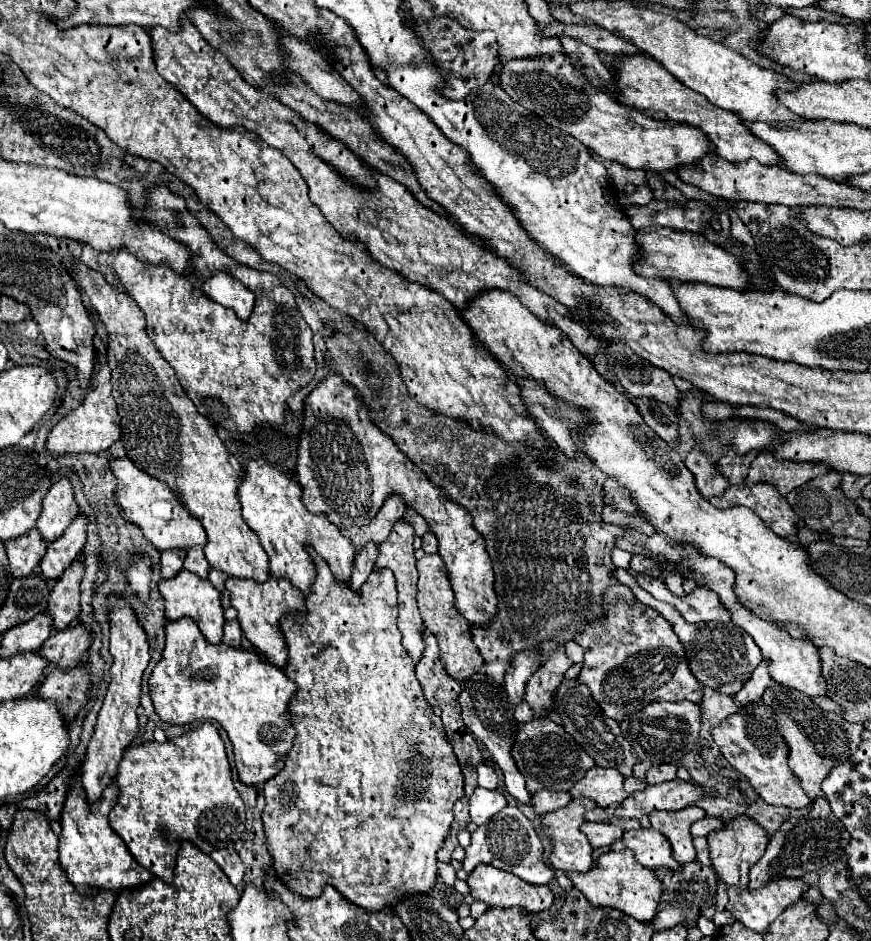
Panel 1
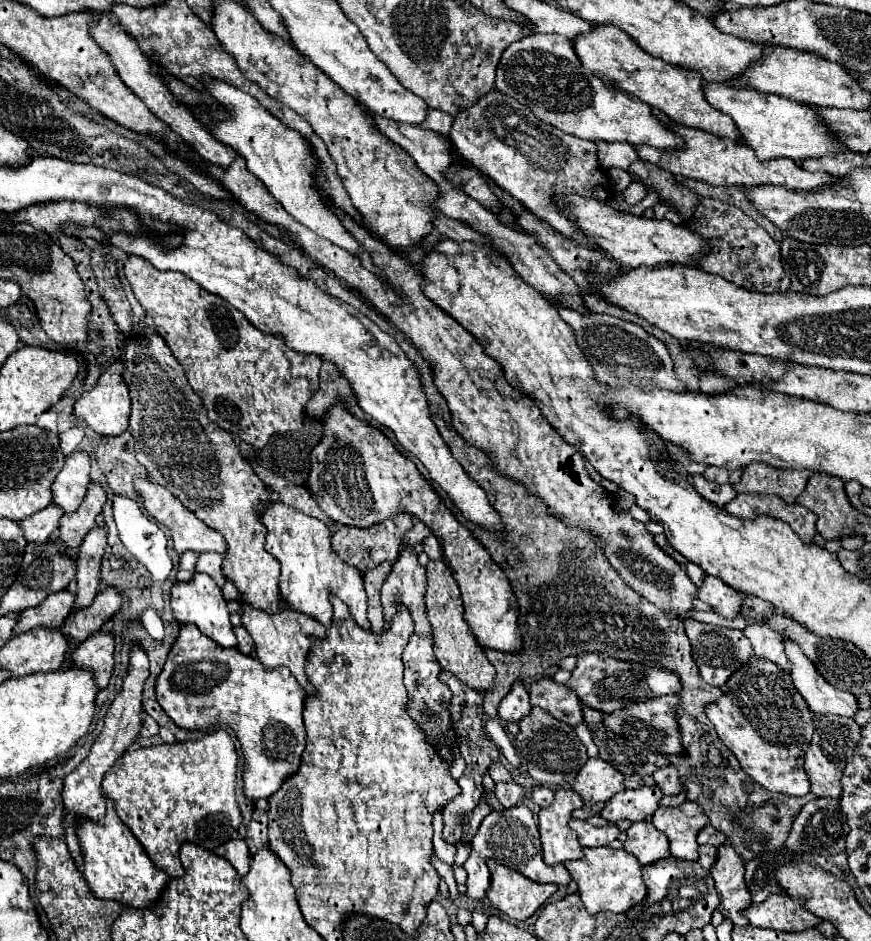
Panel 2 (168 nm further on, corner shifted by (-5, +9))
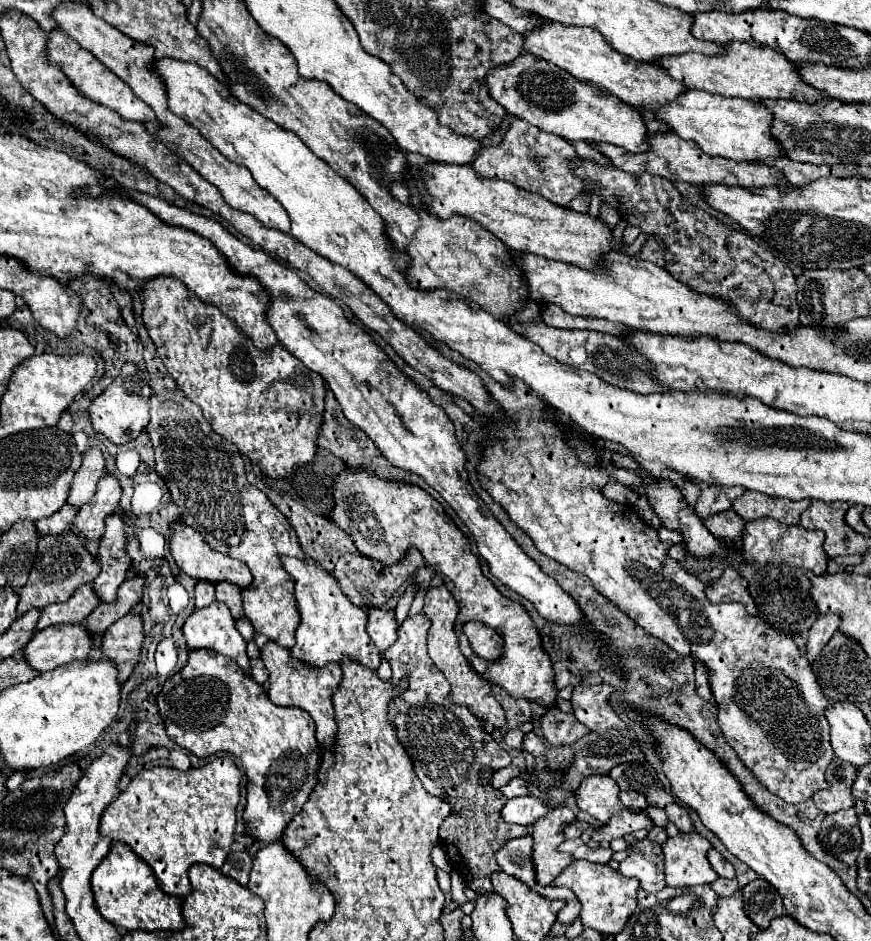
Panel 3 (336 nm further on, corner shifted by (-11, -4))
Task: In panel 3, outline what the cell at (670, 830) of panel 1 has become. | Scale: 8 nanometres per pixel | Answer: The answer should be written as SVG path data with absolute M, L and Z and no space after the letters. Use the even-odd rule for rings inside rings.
M696 831L668 837L662 843L668 887L692 887L700 883L712 883L716 879L716 871L706 857L710 847L710 841Z

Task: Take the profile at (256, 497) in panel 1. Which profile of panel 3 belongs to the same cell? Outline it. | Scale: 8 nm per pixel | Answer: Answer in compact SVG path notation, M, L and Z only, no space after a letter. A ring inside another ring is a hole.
M284 555L280 557L280 563L296 583L294 599L300 613L300 625L296 629L296 645L292 647L292 657L306 661L314 667L324 667L330 661L340 663L344 657L352 657L370 669L378 669L380 651L376 649L376 645L372 645L372 639L366 633L368 615L362 607L352 605L352 601L344 597L336 577L332 577L332 573L328 573L318 561L312 561L310 557L298 559Z

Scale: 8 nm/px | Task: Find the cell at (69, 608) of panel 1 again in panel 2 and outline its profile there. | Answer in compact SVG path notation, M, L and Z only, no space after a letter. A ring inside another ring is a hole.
M98 524L86 534L86 538L80 546L80 552L78 552L78 558L76 558L78 574L68 584L68 590L76 594L76 604L80 608L90 606L90 602L98 594L100 568L102 568L102 558L104 558L104 548L106 548L106 536L108 536L106 524Z

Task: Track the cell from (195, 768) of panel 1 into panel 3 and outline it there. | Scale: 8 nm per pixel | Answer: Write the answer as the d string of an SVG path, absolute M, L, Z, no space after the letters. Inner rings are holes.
M216 757L204 767L178 771L152 767L140 771L128 787L102 813L100 833L122 839L156 873L162 891L174 897L190 893L188 867L206 863L216 869L226 861L236 831L236 805L240 801L240 769L234 759Z

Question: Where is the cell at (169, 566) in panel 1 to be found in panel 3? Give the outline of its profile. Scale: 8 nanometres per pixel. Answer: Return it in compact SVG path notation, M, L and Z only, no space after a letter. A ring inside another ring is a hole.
M198 581L194 589L194 603L196 607L206 607L214 601L214 585L208 581Z

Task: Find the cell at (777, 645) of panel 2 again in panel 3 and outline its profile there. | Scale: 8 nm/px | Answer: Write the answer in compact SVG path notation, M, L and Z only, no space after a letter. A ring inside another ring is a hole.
M826 615L826 617L818 617L818 619L816 619L816 623L812 625L812 629L808 631L806 647L800 649L800 651L806 655L808 663L812 663L814 657L822 651L822 647L830 641L830 637L834 635L838 623L840 623L838 615Z

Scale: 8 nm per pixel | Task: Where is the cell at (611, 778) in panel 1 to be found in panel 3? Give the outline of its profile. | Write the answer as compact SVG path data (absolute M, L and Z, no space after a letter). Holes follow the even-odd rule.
M610 775L586 777L578 787L576 803L582 811L590 813L600 823L606 823L624 807L620 805L620 789Z

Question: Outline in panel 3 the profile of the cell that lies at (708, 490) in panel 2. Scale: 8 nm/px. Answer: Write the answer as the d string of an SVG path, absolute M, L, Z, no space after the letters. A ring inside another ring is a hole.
M726 509L724 513L716 513L716 517L708 517L704 525L712 529L712 533L724 541L732 541L736 545L742 543L740 533L744 529L744 519L734 509Z

